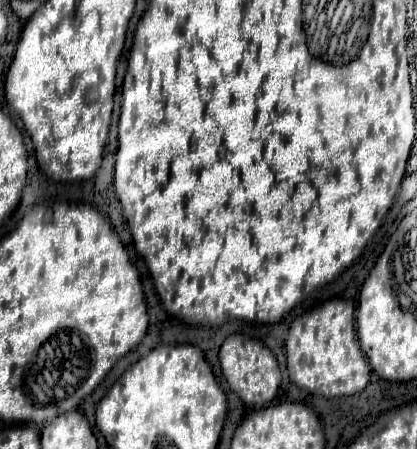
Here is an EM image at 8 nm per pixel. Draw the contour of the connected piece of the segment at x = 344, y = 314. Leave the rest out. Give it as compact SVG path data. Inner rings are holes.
M333 298L319 308L315 306L303 312L301 316L293 318L285 340L287 370L289 380L293 384L313 394L321 394L325 398L353 396L367 386L371 368L359 348L353 314L355 314L353 302Z

